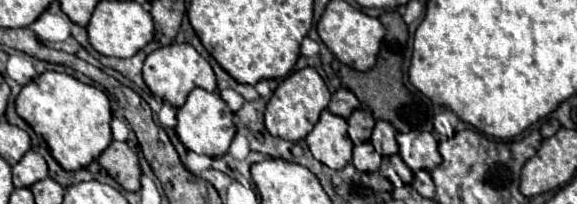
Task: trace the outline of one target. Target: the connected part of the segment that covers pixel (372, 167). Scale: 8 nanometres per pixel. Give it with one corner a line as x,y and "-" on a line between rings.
363,142
353,148
351,164
361,172
377,172
379,164
381,164
381,154
375,152
371,142

